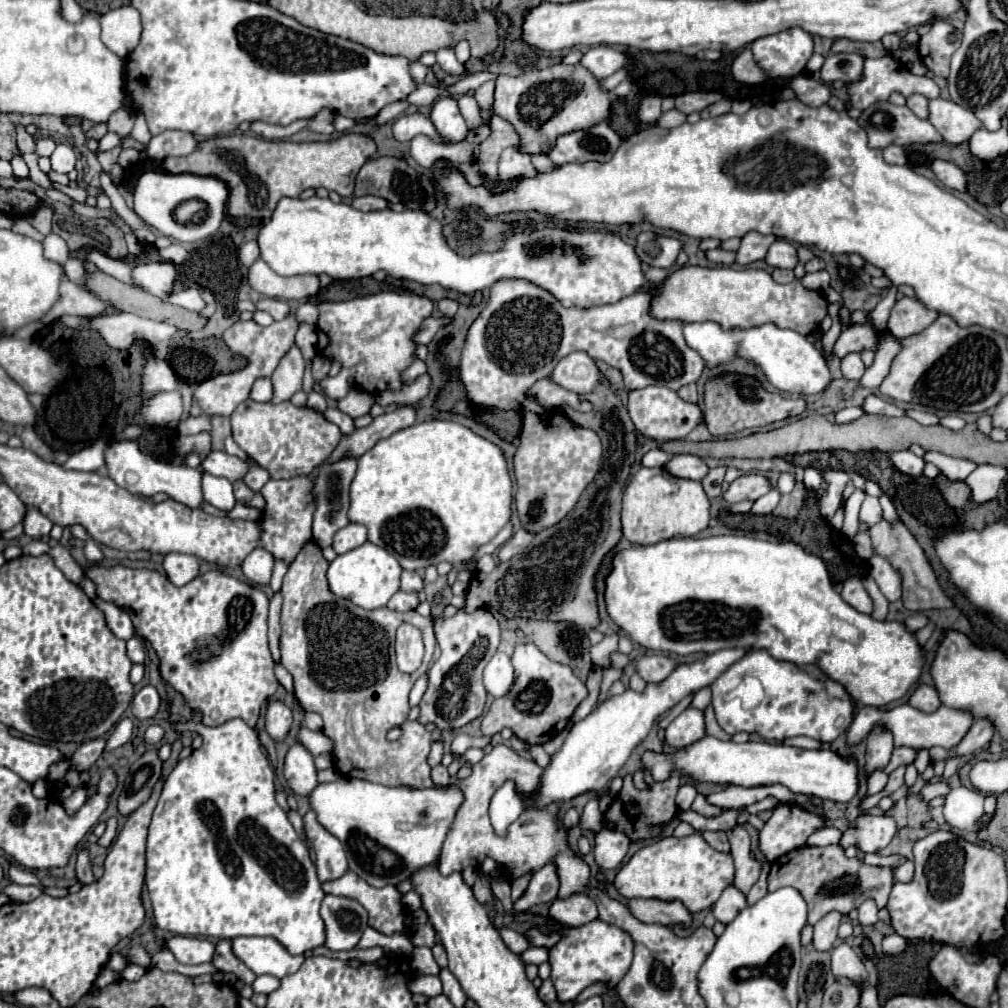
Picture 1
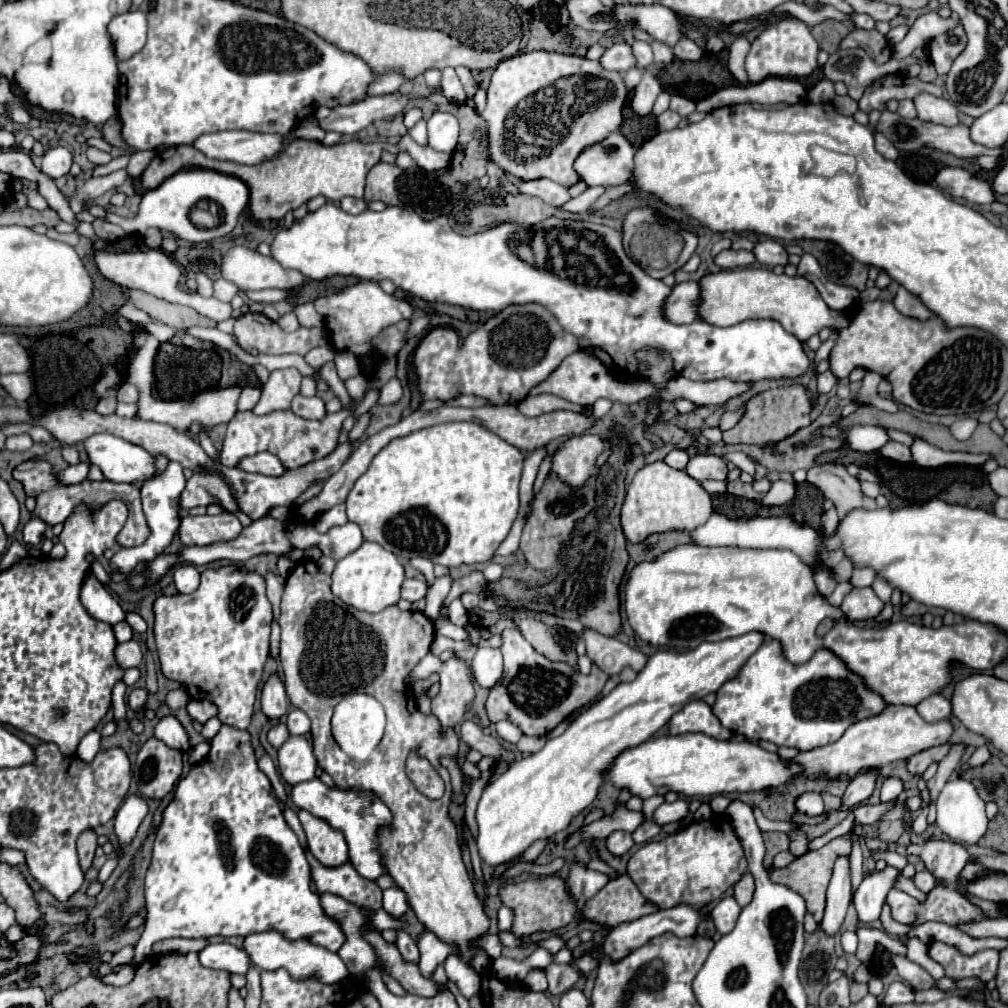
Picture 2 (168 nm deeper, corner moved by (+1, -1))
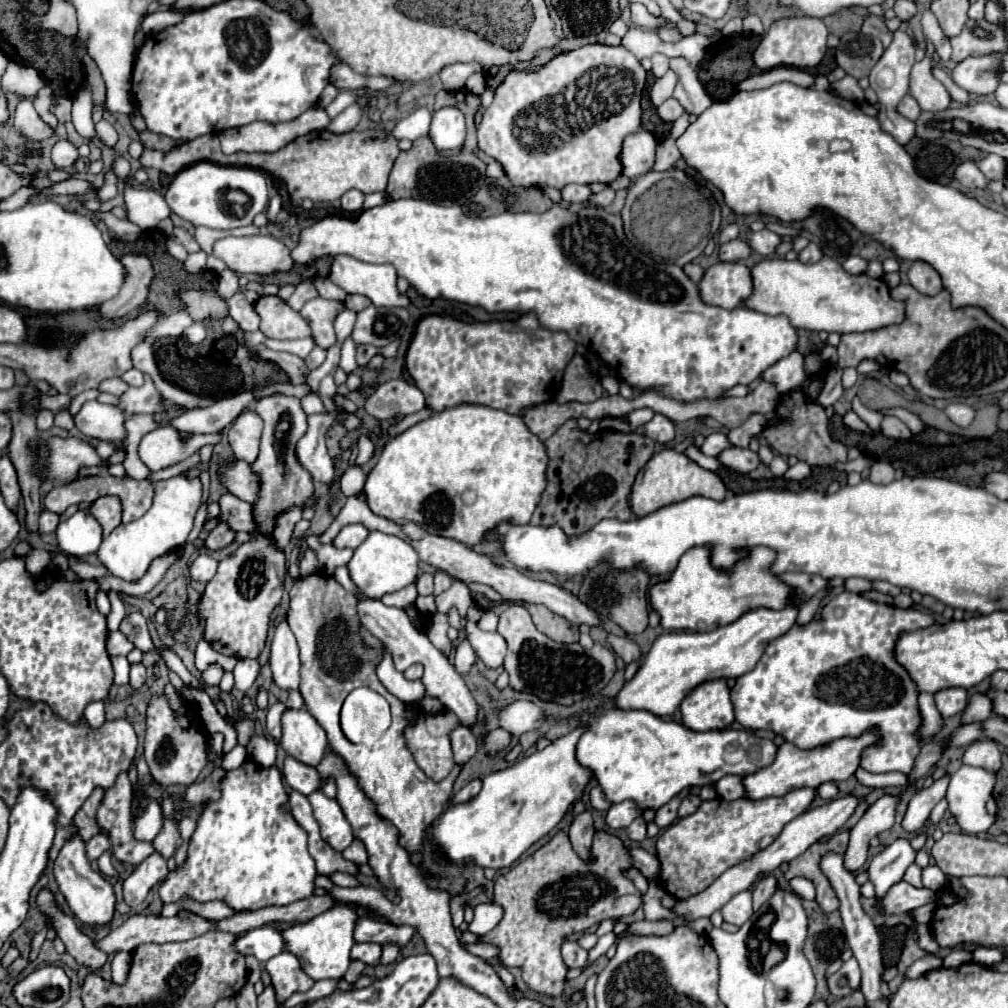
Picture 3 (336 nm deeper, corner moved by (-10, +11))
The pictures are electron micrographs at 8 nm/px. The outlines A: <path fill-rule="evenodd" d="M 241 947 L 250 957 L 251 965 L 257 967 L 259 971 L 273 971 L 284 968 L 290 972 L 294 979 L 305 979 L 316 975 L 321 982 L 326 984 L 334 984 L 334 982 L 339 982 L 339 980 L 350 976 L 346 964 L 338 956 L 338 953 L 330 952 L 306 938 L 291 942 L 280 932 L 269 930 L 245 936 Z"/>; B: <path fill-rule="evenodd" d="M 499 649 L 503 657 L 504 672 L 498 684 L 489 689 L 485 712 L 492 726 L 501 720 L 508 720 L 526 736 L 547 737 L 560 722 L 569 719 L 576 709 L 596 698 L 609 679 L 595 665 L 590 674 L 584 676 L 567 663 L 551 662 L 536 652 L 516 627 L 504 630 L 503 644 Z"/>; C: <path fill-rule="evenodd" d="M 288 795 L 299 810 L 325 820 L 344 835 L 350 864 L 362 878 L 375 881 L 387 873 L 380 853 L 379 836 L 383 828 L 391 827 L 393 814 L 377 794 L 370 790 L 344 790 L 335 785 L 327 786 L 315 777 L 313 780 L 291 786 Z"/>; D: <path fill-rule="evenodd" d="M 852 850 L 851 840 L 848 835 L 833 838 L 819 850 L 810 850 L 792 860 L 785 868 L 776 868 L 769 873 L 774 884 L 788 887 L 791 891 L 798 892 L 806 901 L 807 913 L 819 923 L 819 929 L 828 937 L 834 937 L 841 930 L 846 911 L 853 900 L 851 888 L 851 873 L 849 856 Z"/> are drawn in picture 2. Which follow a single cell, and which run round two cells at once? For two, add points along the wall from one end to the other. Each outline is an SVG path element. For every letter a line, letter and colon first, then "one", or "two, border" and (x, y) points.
A: one
B: one
C: one
D: two, border (848, 857), (842, 855), (833, 863), (825, 893), (822, 919), (818, 922)

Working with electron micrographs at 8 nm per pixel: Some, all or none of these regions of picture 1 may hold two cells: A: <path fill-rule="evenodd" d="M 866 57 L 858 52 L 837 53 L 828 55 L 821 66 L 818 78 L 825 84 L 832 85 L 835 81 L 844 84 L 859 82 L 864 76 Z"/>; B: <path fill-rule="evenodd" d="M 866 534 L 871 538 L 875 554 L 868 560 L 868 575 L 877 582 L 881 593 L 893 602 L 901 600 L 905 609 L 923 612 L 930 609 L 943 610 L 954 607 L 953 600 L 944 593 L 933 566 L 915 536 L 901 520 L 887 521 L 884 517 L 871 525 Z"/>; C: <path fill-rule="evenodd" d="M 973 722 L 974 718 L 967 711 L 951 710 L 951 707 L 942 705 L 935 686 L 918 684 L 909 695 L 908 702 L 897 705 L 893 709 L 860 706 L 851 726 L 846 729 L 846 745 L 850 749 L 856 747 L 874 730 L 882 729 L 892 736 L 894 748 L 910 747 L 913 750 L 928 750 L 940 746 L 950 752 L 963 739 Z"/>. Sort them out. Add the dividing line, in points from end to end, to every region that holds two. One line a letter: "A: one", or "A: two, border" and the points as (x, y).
A: one
B: two, border (875, 554), (882, 555), (898, 574), (901, 588), (900, 599)
C: two, border (907, 703), (927, 713), (937, 709), (941, 704)

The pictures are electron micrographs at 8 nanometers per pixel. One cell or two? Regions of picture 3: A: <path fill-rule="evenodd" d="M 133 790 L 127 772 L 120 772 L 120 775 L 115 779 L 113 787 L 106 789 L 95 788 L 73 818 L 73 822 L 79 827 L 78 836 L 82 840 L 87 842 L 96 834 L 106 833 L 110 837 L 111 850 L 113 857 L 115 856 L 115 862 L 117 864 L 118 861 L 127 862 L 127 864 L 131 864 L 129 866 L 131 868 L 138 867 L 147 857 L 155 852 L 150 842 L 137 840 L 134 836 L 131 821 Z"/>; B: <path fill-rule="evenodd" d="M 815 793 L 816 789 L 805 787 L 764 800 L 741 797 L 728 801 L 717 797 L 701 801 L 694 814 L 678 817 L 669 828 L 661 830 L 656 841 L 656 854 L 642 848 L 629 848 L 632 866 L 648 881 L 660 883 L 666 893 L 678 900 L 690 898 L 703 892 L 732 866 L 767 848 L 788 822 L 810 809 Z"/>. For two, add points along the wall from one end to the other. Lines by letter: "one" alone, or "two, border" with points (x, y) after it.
A: two, border (104, 789), (95, 813), (96, 825), (101, 831)
B: two, border (656, 854), (660, 864), (658, 881)

